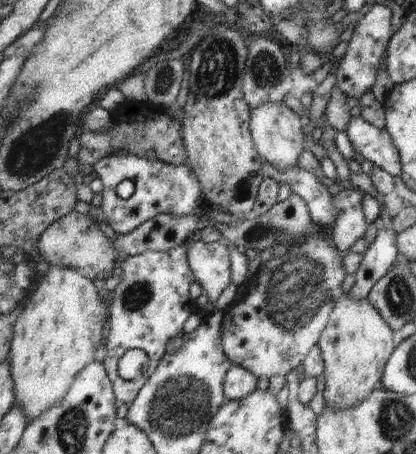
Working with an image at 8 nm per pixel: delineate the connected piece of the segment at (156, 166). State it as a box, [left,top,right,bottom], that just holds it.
[93,155,203,236]

